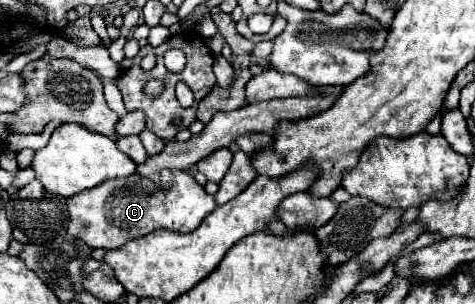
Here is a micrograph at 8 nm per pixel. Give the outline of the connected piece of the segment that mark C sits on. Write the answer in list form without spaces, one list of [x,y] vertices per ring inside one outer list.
[[[162,170],[160,186],[138,174],[114,178],[100,186],[80,192],[66,200],[68,206],[68,234],[82,240],[90,248],[114,250],[122,248],[128,240],[146,236],[154,230],[166,228],[174,232],[192,232],[216,208],[214,196],[206,194],[196,180],[184,170]]]

